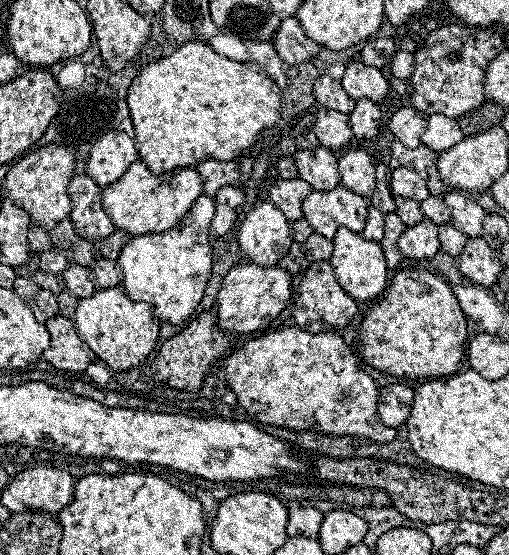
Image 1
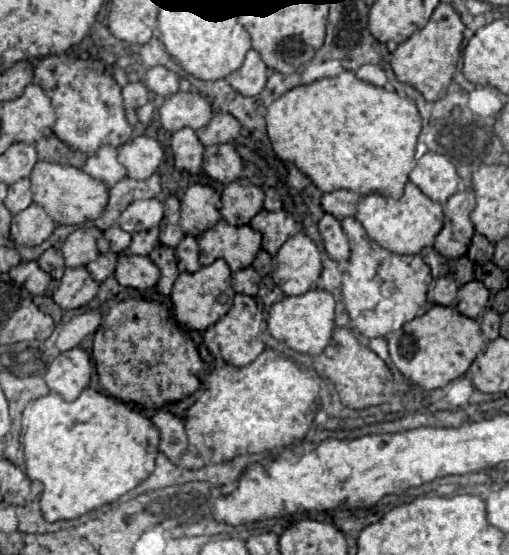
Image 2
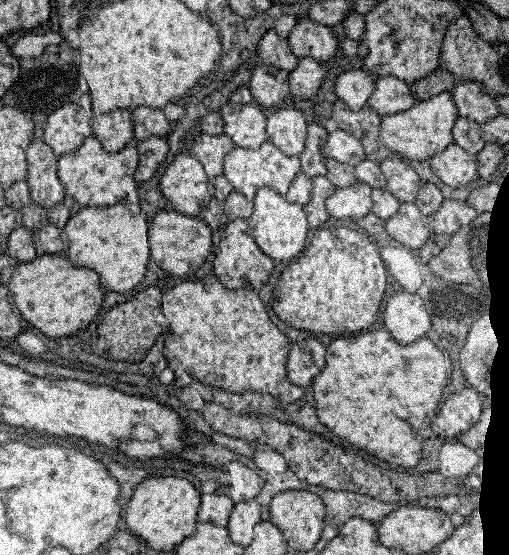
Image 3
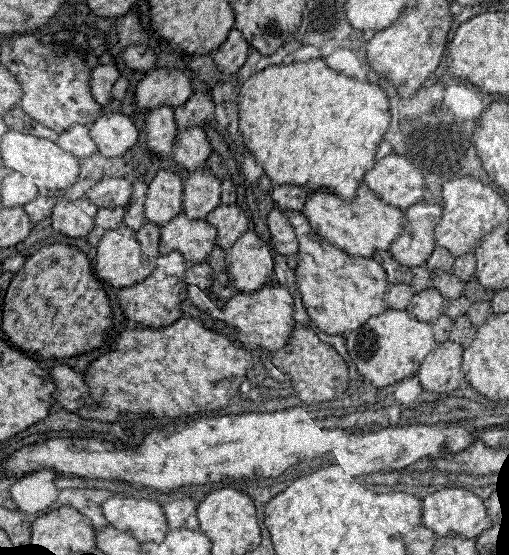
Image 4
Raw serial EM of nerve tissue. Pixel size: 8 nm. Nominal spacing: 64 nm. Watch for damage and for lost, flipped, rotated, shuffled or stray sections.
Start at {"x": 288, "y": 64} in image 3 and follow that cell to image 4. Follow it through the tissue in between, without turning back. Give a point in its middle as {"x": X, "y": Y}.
{"x": 198, "y": 110}

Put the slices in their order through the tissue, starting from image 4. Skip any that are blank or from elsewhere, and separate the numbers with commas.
4, 2, 1, 3

